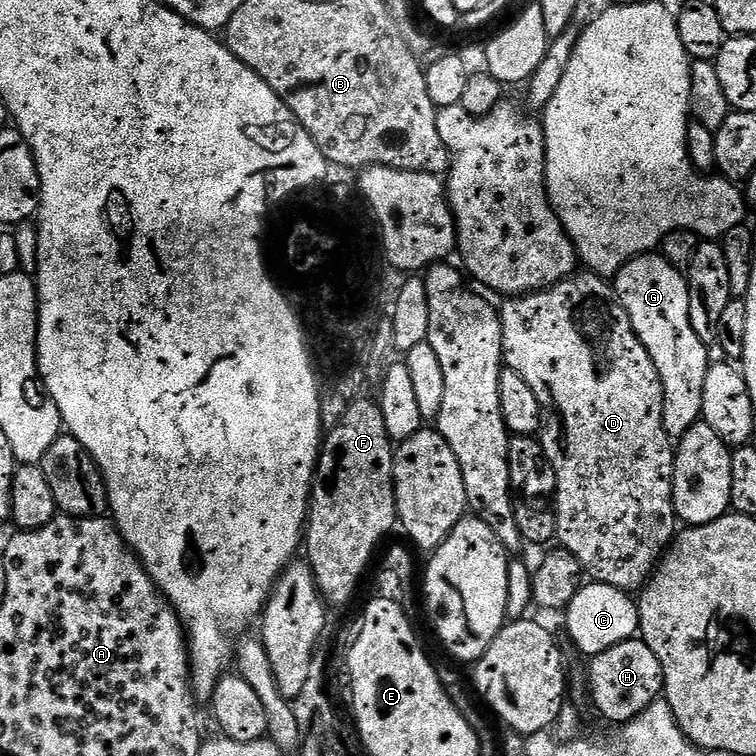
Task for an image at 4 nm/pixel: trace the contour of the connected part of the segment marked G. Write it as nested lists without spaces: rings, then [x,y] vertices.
[[[645,254],[628,260],[614,277],[616,296],[630,314],[630,326],[638,334],[654,370],[662,382],[666,434],[679,438],[701,419],[702,390],[707,370],[707,344],[703,344],[690,326],[690,290],[687,275],[661,254]]]

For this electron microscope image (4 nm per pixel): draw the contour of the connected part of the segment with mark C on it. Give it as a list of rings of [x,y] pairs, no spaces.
[[[595,582],[585,583],[578,594],[574,594],[566,610],[568,636],[584,658],[602,654],[602,650],[610,650],[610,646],[618,646],[639,633],[640,610],[637,601],[628,596],[631,595],[625,589]]]

